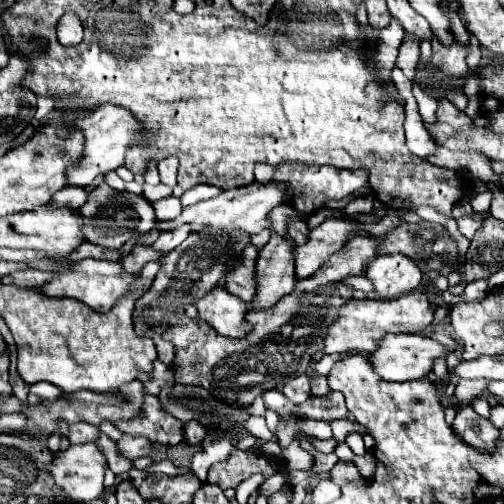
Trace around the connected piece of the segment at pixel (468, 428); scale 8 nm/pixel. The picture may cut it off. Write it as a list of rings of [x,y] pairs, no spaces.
[[[471,405],[457,409],[453,429],[465,443],[473,447],[481,447],[485,451],[491,451],[495,445],[495,439],[499,437],[499,429],[489,419],[483,419],[481,415],[477,415]]]

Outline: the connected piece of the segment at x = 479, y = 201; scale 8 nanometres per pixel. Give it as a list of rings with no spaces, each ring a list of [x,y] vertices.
[[[493,191],[477,193],[477,195],[471,199],[471,207],[473,207],[473,211],[477,211],[477,213],[487,211],[487,209],[489,209],[489,205],[491,205],[491,199],[493,199]]]

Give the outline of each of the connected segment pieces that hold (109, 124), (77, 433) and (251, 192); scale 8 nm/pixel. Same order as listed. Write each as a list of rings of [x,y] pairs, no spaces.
[[[103,103],[101,107],[85,113],[81,119],[75,121],[75,127],[85,131],[85,149],[83,149],[81,163],[67,169],[67,181],[69,185],[79,185],[85,189],[93,183],[97,175],[103,175],[121,167],[129,147],[137,143],[143,135],[141,121],[131,111],[125,111],[125,107],[117,107],[113,103]]]
[[[73,423],[71,425],[71,433],[69,433],[69,441],[71,443],[89,443],[89,441],[97,441],[99,439],[99,427],[91,425],[91,423]]]
[[[253,181],[253,183],[245,185],[245,187],[227,189],[227,191],[221,191],[213,199],[199,201],[199,203],[195,203],[191,207],[185,207],[183,213],[177,219],[161,221],[159,229],[167,231],[167,229],[173,229],[173,227],[179,227],[181,223],[189,223],[191,231],[197,231],[197,233],[219,233],[219,231],[231,233],[235,229],[243,229],[243,231],[255,235],[255,233],[271,227],[271,221],[269,221],[271,209],[285,203],[287,197],[289,197],[287,185],[283,185],[283,183],[265,183],[263,185],[259,181]]]

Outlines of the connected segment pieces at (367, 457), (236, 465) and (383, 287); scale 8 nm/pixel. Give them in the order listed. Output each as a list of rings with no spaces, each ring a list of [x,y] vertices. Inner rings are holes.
[[[367,452],[362,456],[355,455],[353,463],[358,466],[359,472],[365,479],[371,479],[376,470],[376,459],[371,452]]]
[[[233,449],[225,461],[221,461],[209,469],[207,483],[217,485],[223,491],[237,489],[239,483],[251,477],[253,473],[263,473],[265,477],[271,477],[275,473],[275,469],[269,467],[269,463],[265,461],[261,451]]]
[[[401,253],[379,255],[369,263],[367,277],[373,281],[381,299],[395,299],[419,287],[421,271],[413,259]]]

